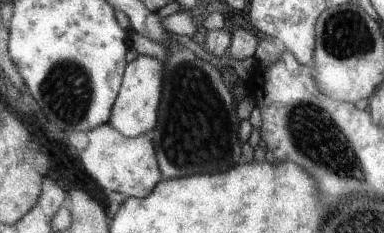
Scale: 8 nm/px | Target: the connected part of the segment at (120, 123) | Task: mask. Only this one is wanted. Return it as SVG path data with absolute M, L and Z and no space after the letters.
M139 55L126 64L119 94L112 106L108 123L114 126L123 136L136 137L151 133L158 123L159 105L162 97L164 62L152 56Z

